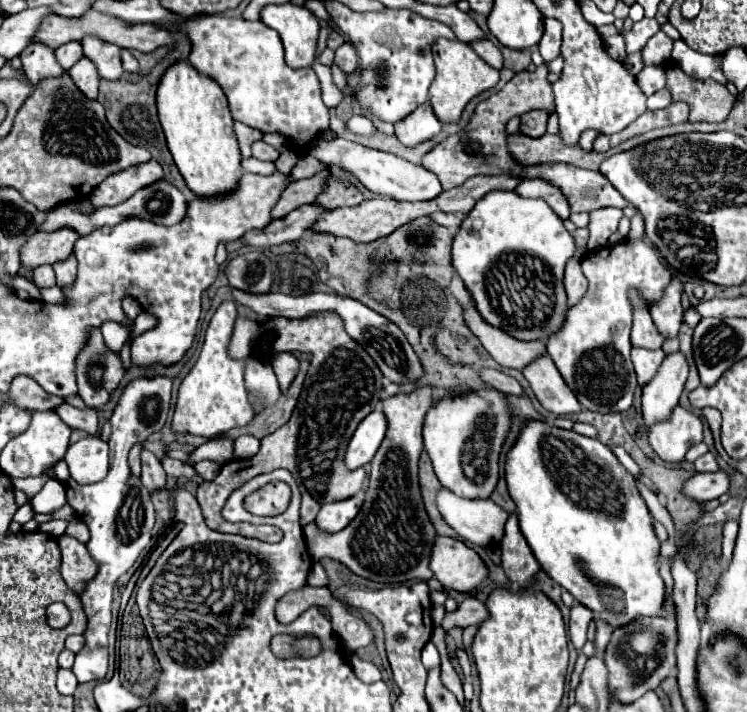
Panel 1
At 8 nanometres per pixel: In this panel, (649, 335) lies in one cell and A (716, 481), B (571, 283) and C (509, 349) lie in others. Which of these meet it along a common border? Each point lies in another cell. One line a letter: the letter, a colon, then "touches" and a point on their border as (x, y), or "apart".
A: apart
B: apart
C: apart

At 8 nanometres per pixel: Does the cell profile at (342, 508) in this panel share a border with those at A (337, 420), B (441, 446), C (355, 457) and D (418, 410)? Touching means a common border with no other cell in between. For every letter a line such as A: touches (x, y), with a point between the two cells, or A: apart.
A: touches (336, 501)
B: apart
C: apart
D: touches (348, 523)

